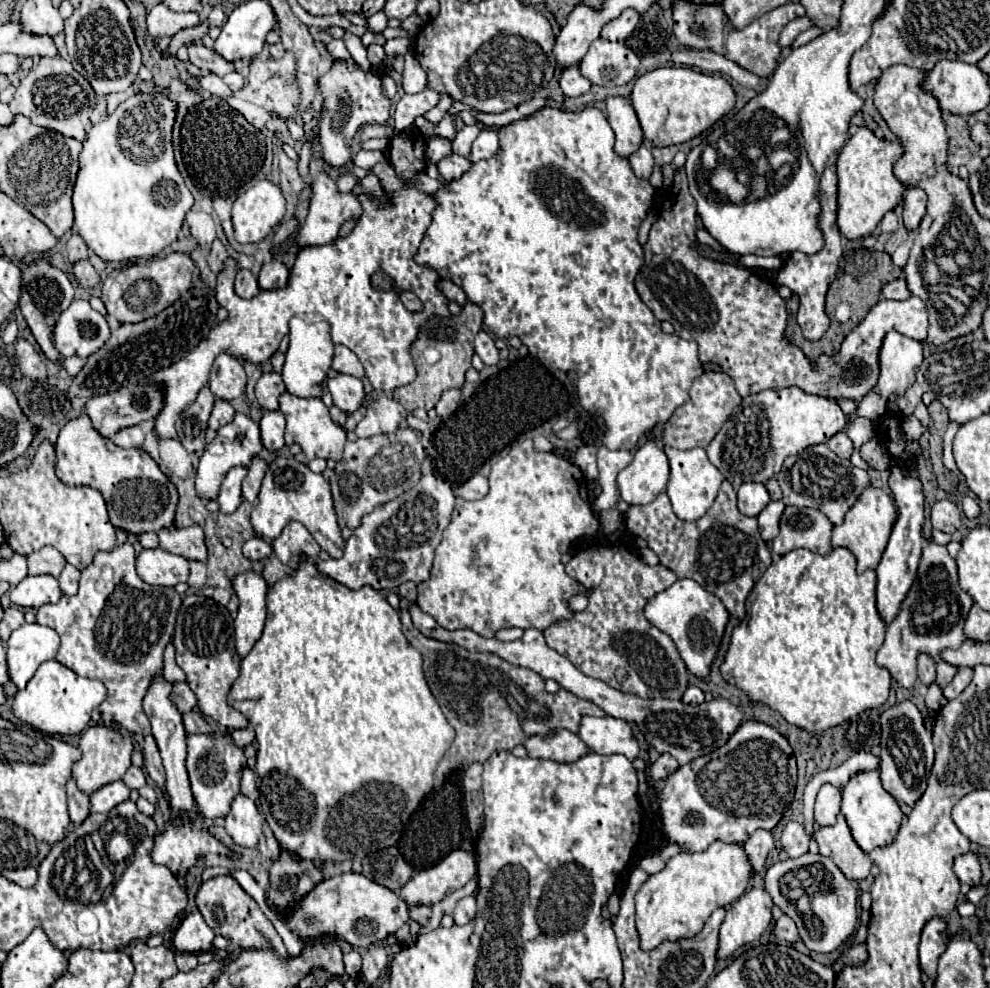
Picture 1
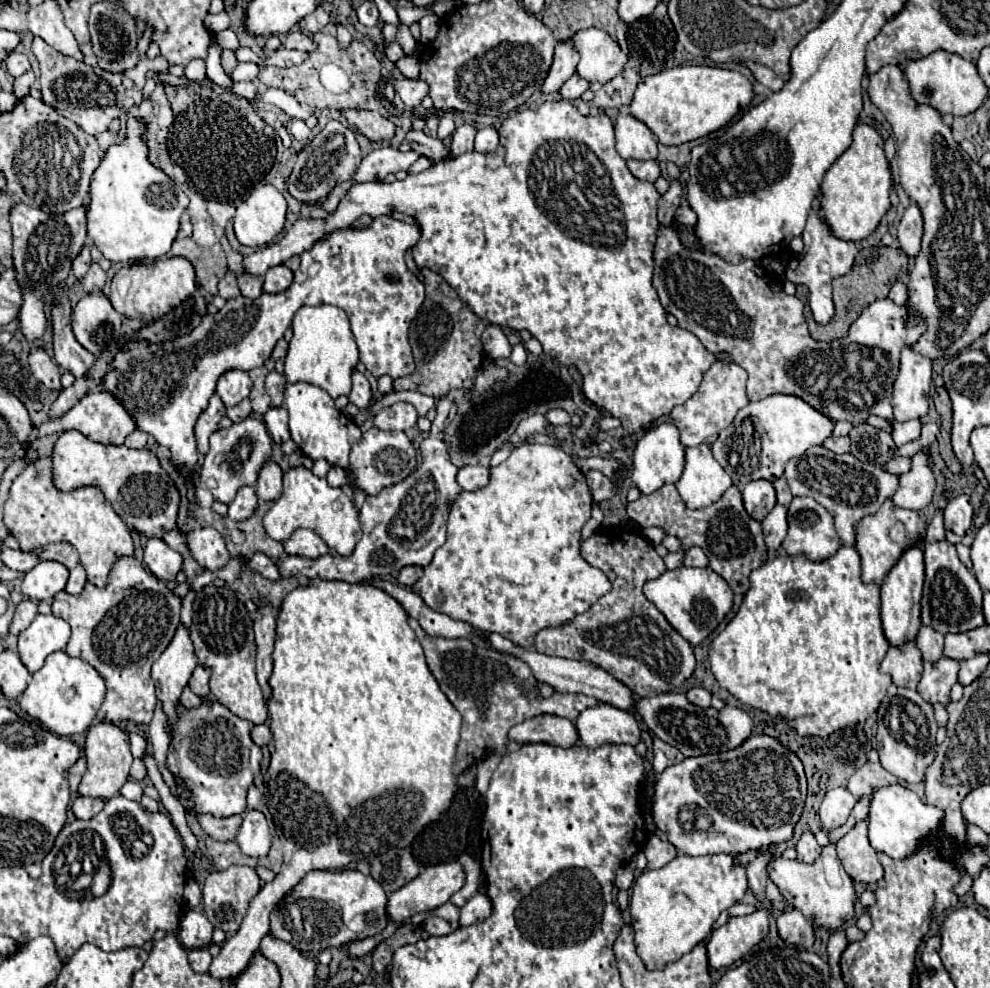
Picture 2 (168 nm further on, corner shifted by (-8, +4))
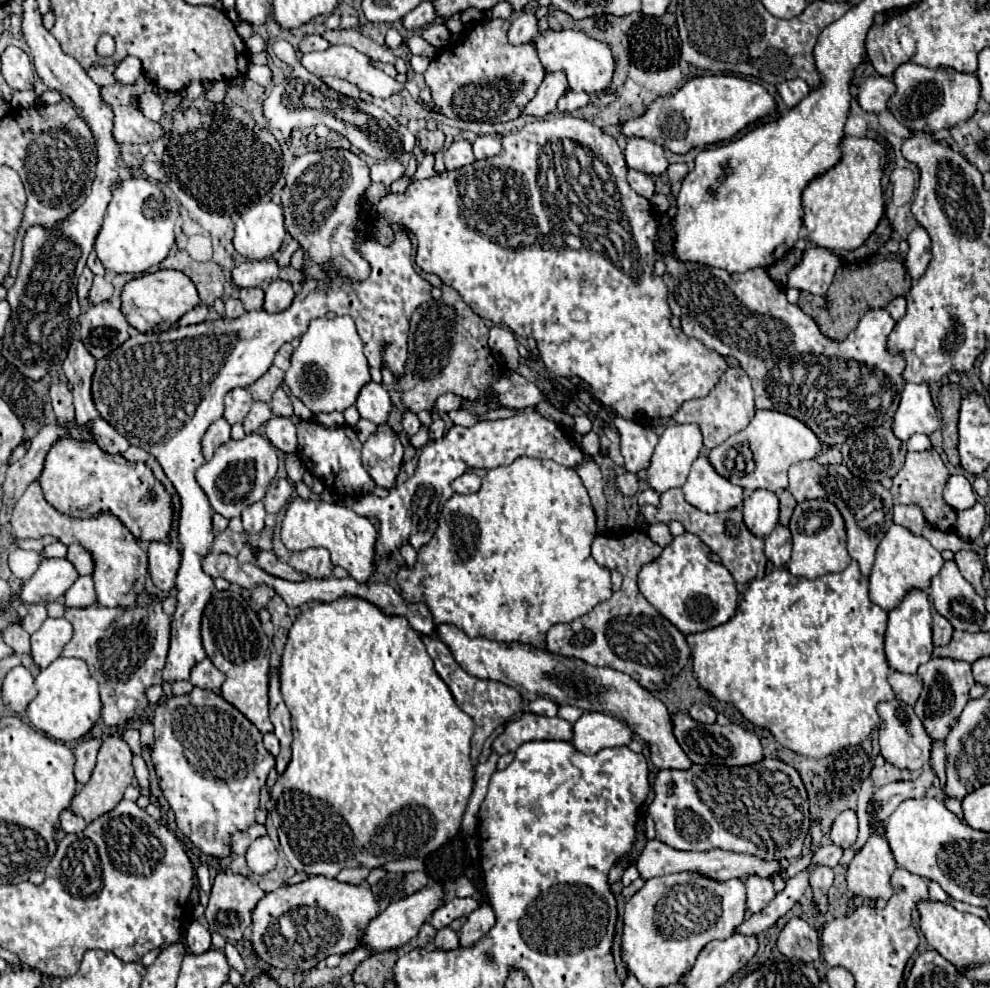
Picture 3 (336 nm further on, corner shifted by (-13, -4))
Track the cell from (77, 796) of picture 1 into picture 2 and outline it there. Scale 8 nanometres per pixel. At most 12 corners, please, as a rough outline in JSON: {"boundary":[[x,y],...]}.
{"boundary":[[81,758],[69,770],[71,792],[77,794],[79,782],[85,774],[85,758]]}

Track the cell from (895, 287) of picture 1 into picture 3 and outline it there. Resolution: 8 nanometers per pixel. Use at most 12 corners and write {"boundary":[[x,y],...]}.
{"boundary":[[894,298],[886,312],[898,322],[906,314],[906,298]]}

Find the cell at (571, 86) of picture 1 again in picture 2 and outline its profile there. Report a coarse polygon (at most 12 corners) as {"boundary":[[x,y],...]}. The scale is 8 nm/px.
{"boundary":[[573,74],[563,86],[561,96],[577,100],[589,82]]}

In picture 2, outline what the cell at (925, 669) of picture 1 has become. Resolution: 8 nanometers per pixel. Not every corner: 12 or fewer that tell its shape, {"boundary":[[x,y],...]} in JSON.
{"boundary":[[923,626],[917,646],[935,664],[943,656],[943,636]]}

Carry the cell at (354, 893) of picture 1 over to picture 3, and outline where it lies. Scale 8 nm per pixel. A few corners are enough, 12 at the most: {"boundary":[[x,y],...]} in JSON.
{"boundary":[[312,876],[266,894],[252,948],[308,972],[360,944],[368,886]]}

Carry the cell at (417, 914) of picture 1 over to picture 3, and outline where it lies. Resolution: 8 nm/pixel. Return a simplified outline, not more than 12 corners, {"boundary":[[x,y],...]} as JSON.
{"boundary":[[450,928],[438,930],[438,950],[456,950],[458,934]]}

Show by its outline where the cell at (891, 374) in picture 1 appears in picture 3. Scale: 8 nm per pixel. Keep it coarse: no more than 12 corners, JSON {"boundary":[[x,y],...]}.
{"boundary":[[928,384],[904,386],[894,434],[932,434],[940,428]]}

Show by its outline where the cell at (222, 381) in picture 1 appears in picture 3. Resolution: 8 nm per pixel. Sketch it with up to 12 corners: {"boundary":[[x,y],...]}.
{"boundary":[[234,388],[224,398],[228,424],[242,424],[252,406],[244,388]]}

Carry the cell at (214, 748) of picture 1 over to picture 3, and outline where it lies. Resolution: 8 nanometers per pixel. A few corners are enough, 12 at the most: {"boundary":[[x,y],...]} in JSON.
{"boundary":[[196,686],[154,710],[176,826],[230,856],[274,768],[260,730]]}

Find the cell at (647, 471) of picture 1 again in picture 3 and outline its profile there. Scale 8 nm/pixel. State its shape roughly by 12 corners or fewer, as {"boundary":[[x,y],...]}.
{"boundary":[[670,424],[648,468],[658,494],[684,486],[704,450],[696,424]]}

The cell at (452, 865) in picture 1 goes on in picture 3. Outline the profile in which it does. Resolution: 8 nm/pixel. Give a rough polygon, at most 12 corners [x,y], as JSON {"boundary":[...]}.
{"boundary":[[442,886],[392,902],[368,922],[362,944],[406,944],[442,904]]}

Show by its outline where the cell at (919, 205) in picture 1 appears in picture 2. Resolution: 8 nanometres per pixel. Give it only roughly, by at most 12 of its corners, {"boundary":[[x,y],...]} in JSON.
{"boundary":[[915,202],[905,210],[897,232],[907,256],[919,252],[923,216]]}

